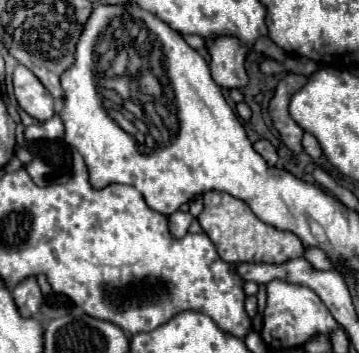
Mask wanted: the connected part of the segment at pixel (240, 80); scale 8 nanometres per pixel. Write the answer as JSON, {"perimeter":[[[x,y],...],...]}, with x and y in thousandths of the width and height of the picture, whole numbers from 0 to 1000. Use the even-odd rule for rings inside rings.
{"perimeter":[[[604,105],[582,116],[588,150],[588,212],[604,241],[627,252],[671,252],[688,241],[688,207],[677,173],[688,161],[688,133],[677,133],[655,105]]]}

